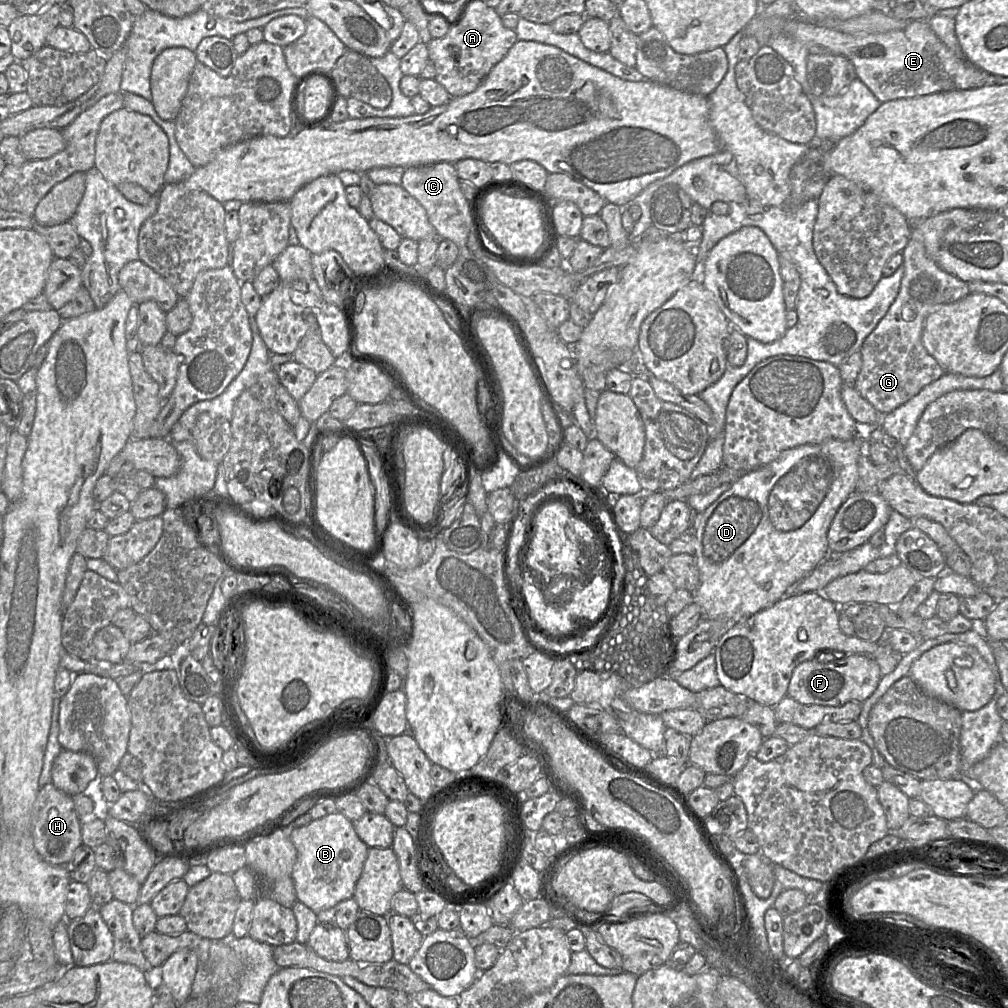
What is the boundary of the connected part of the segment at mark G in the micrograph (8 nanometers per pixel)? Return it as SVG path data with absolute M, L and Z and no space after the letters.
M911 233L901 253L904 275L898 295L886 315L864 340L859 350L861 370L853 384L855 390L880 414L888 414L905 404L945 373L922 344L923 325L930 313L970 293L965 281L944 271L929 256L918 233Z

